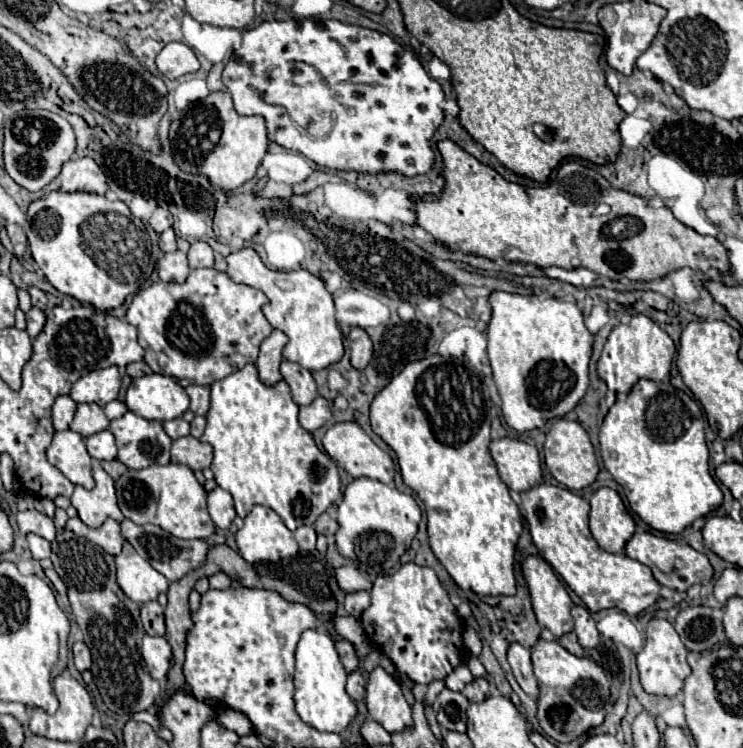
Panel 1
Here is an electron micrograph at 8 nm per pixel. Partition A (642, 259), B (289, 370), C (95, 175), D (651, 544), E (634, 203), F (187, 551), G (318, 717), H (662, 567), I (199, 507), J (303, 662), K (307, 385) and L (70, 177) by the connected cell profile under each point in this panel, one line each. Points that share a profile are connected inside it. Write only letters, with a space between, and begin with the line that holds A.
A E
B K
C L
D H
F
G J
I

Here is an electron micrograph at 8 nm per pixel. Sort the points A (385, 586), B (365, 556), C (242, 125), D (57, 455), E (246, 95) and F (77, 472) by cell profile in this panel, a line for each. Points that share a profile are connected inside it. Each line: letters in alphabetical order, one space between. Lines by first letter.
A
B
C
D F
E

